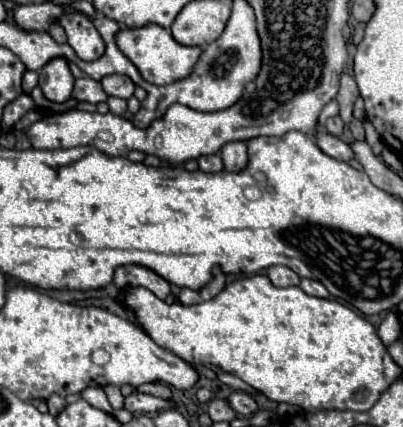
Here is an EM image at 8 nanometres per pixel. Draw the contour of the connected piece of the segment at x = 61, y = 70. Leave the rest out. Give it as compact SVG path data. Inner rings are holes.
M56 57L40 69L40 89L46 99L54 103L64 103L72 95L72 87L74 77L64 57Z

